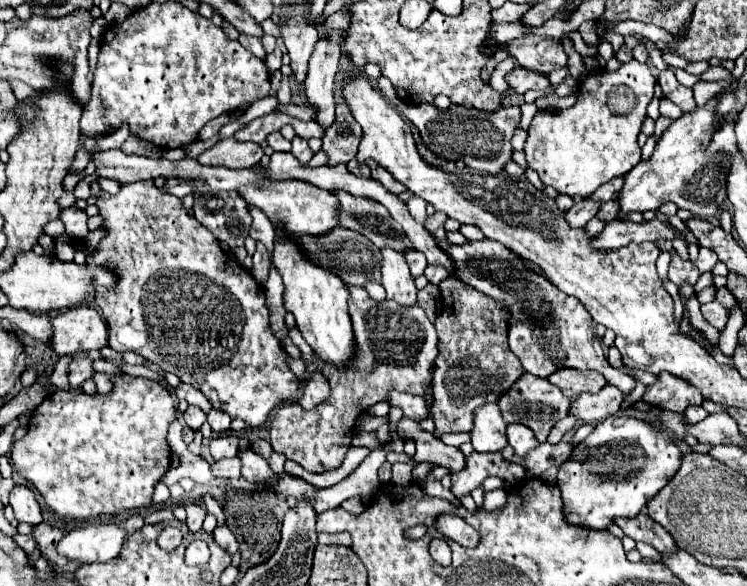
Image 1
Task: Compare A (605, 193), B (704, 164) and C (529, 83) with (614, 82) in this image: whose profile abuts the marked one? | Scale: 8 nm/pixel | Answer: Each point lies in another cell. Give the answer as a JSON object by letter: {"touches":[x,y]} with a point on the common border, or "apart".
{"A":{"touches":[604,183]},"B":{"touches":[632,167]},"C":"apart"}

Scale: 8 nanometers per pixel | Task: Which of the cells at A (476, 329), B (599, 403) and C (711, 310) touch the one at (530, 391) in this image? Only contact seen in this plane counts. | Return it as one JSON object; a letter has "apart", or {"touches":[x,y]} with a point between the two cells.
{"A":{"touches":[511,386]},"B":{"touches":[569,406]},"C":"apart"}

